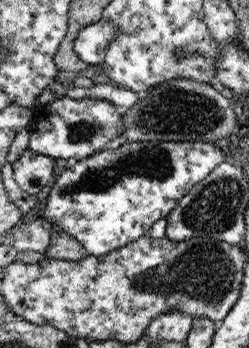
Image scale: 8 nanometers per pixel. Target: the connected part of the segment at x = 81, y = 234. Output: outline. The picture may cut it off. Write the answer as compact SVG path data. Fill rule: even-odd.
M138 141L131 143L124 143L114 150L102 149L97 154L88 155L81 160L72 162L71 168L62 170L58 174L58 178L51 186L50 194L45 201L45 208L39 210L37 215L47 218L53 224L53 232L65 232L68 236L75 238L87 251L89 255L100 256L107 252L112 252L114 249L122 248L140 237L150 233L152 225L158 222L161 218L167 218L168 213L175 208L177 202L191 189L195 184L198 184L202 179L216 168L218 163L223 163L224 153L216 147L214 142L164 142L164 141Z

